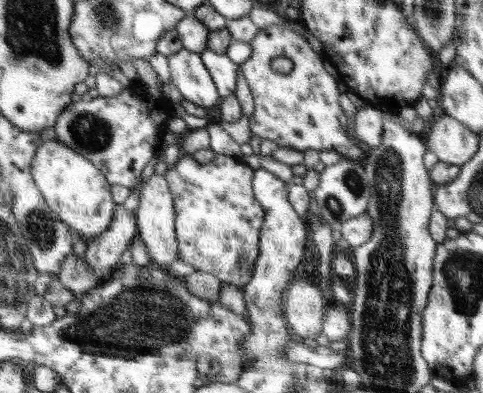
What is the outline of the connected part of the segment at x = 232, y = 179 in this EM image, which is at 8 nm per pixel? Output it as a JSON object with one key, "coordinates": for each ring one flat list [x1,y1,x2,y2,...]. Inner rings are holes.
{"coordinates":[[216,154,207,164,199,164,192,156,180,156,164,177,170,188,175,209,177,258,196,271,213,274,222,286,237,286,243,290,251,280,257,262,260,245,260,230,264,221,264,210,252,191,254,169,233,156]]}

